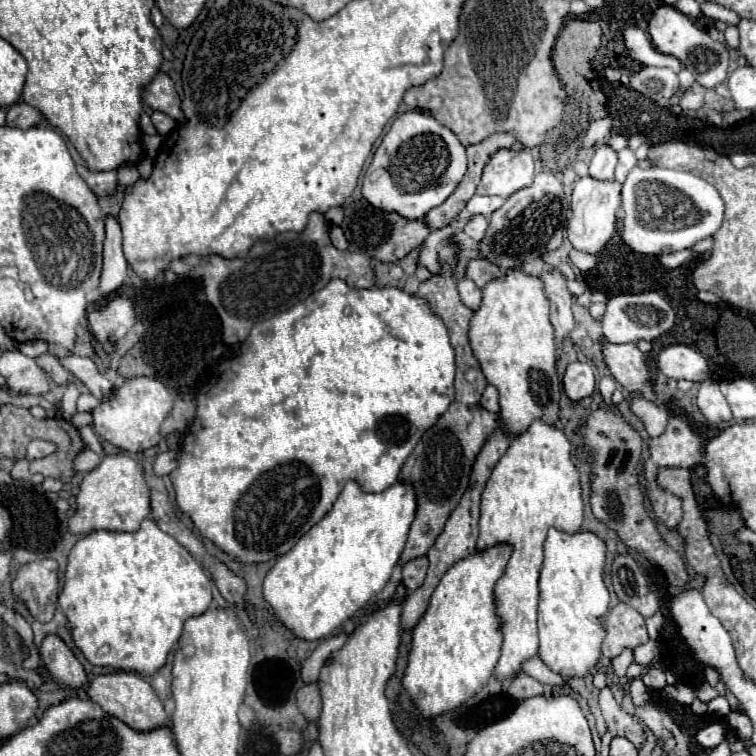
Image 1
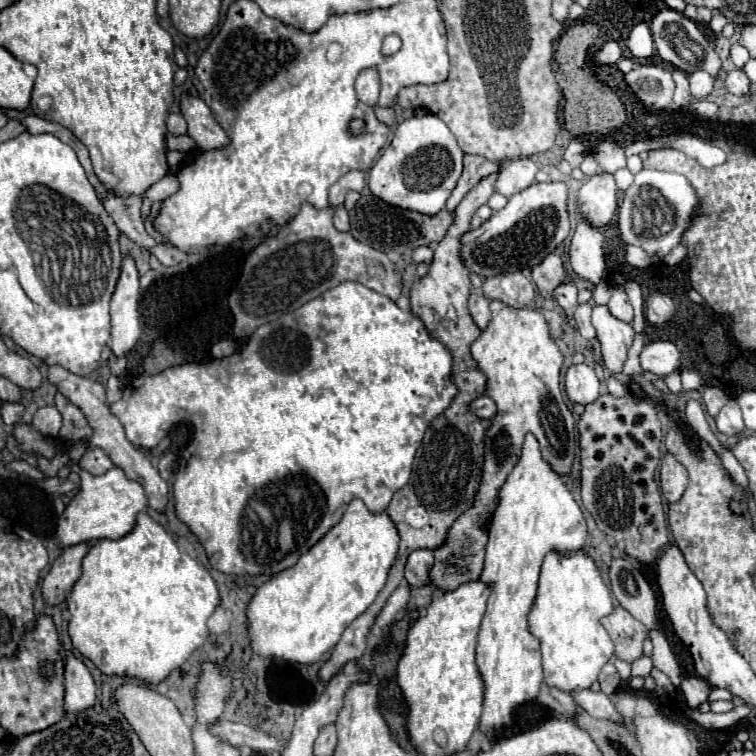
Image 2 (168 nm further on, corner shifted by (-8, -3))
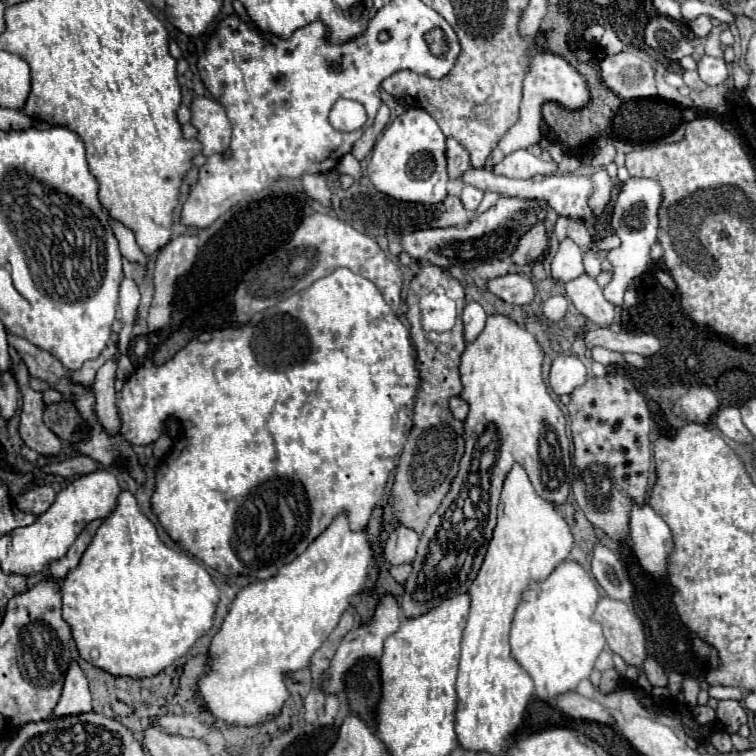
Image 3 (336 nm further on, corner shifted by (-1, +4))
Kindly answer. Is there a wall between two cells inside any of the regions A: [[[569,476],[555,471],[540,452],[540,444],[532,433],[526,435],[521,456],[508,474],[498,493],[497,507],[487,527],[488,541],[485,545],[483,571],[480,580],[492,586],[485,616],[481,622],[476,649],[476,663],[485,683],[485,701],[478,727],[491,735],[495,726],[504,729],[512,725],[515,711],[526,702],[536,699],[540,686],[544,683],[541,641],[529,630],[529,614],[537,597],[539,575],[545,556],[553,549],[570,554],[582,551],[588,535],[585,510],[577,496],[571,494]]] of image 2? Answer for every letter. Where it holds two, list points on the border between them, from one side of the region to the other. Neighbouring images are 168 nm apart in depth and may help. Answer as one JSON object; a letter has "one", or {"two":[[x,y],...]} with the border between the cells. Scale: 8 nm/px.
{"A":"one"}

